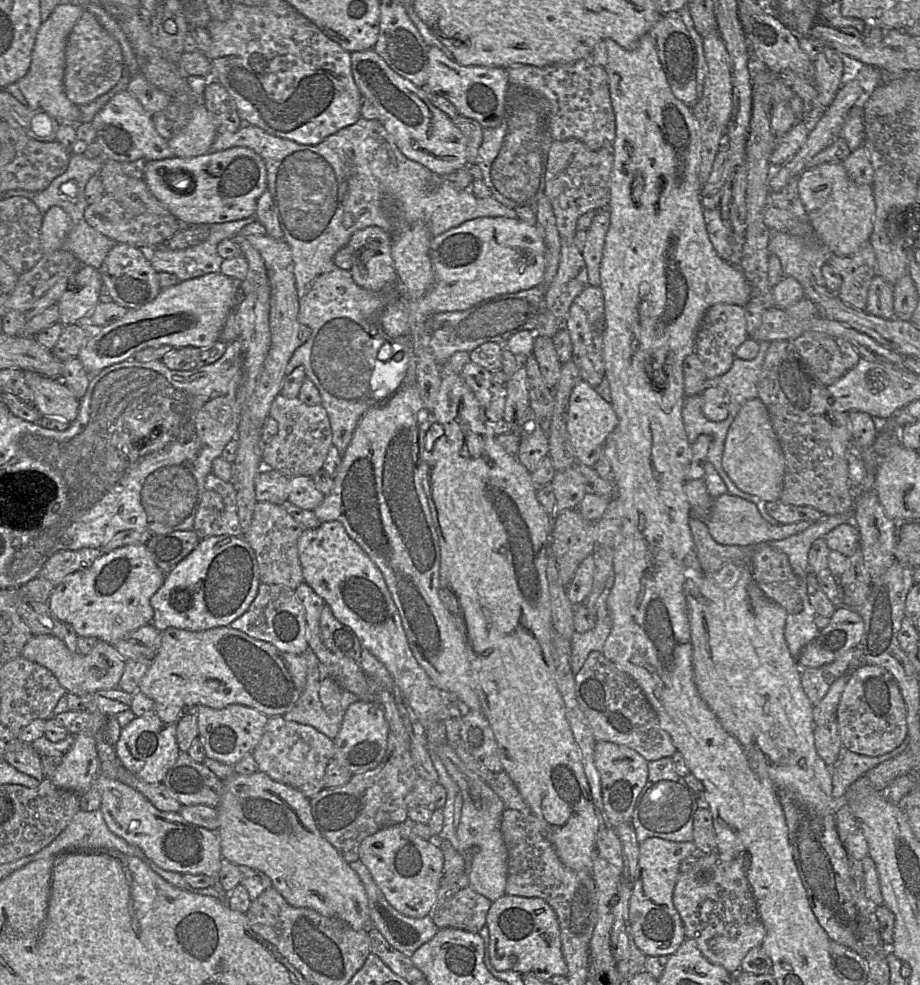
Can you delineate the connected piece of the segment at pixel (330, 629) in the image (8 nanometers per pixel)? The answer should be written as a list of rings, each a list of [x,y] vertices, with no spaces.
[[[326,604],[320,614],[319,626],[321,640],[329,651],[359,661],[362,647],[357,636],[334,617],[331,608]]]

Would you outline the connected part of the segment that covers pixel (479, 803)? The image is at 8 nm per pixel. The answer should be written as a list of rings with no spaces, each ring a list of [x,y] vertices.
[[[447,743],[440,745],[436,749],[436,753],[444,764],[449,776],[457,784],[461,793],[463,804],[461,817],[458,827],[456,828],[456,836],[464,847],[464,852],[474,846],[479,847],[479,851],[473,857],[469,878],[469,886],[478,894],[484,896],[492,903],[505,895],[505,888],[508,877],[508,852],[501,833],[502,813],[505,806],[500,797],[486,784],[481,778],[471,770],[469,770],[464,762],[457,756],[455,750]]]

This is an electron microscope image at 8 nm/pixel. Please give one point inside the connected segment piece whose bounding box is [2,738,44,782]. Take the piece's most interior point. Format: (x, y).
(22, 756)

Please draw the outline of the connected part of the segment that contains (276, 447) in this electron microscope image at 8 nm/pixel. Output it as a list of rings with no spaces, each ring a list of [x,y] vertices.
[[[281,393],[273,400],[269,416],[278,423],[277,434],[263,444],[264,469],[280,472],[287,477],[310,476],[320,469],[332,445],[332,430],[327,411],[322,404],[309,406],[298,397],[287,398]]]

